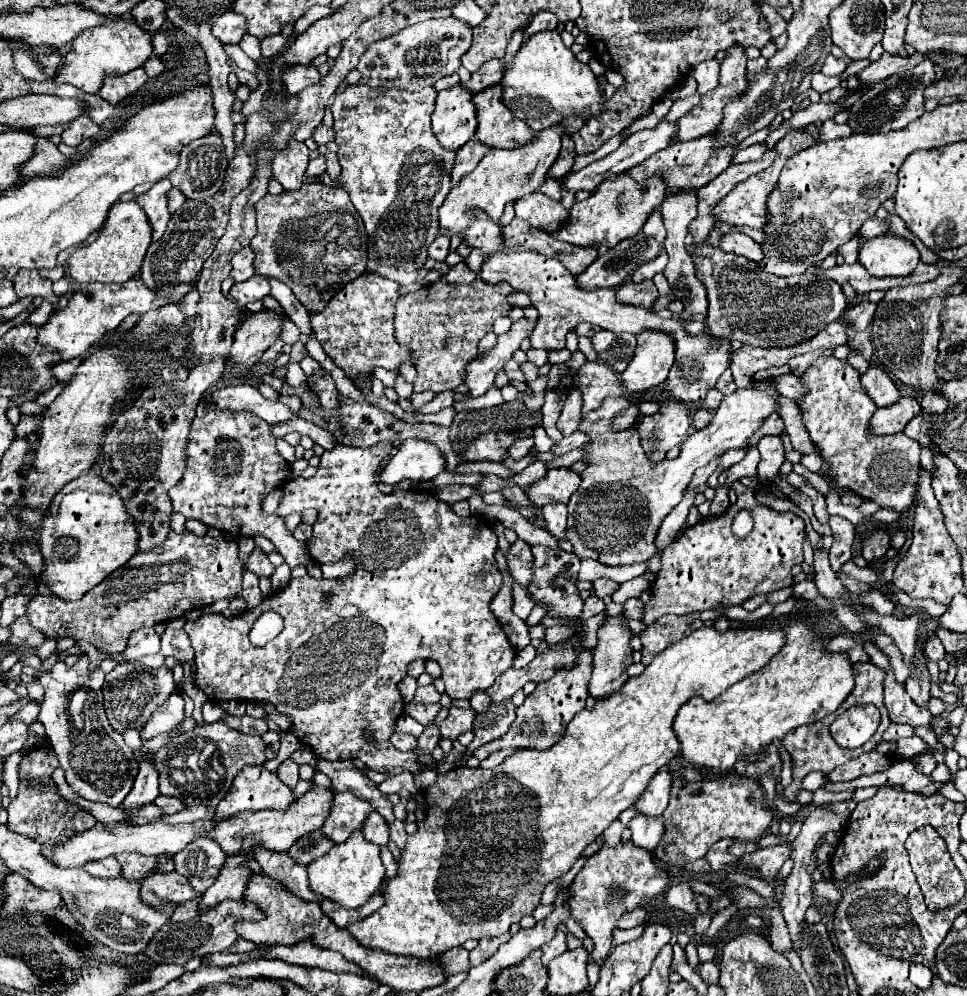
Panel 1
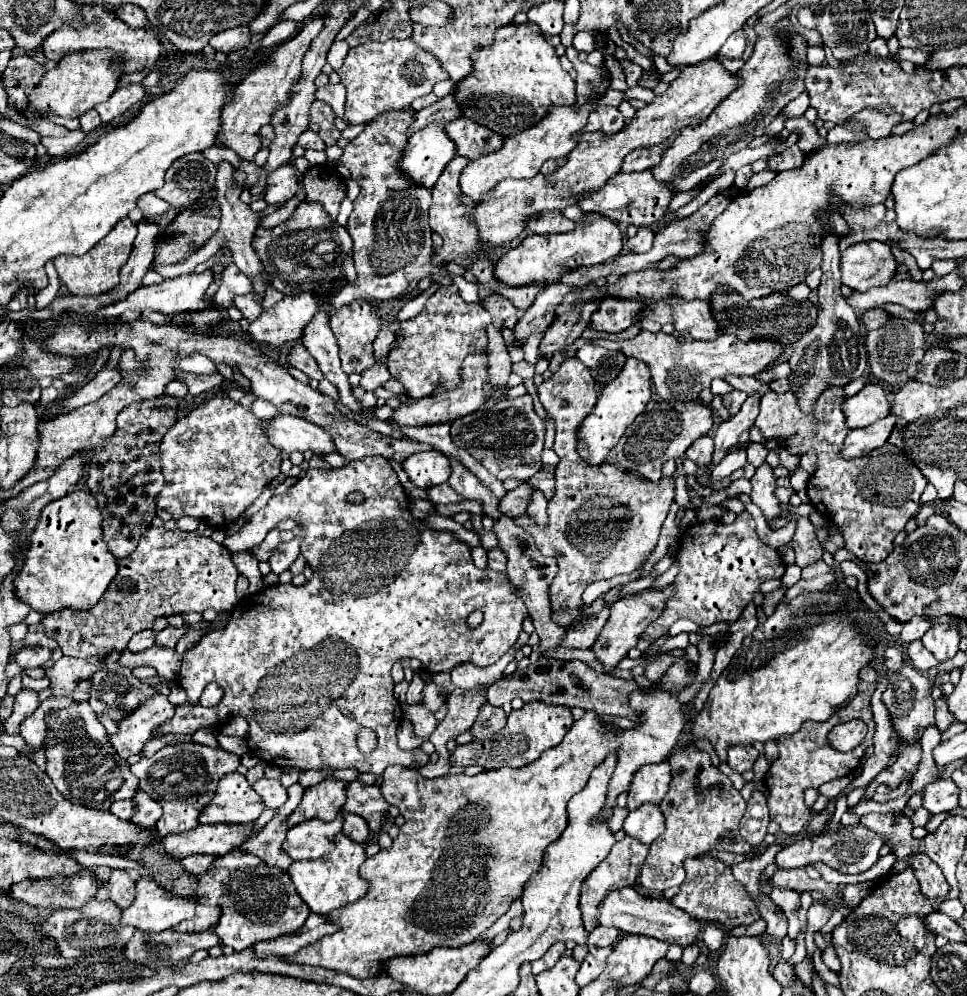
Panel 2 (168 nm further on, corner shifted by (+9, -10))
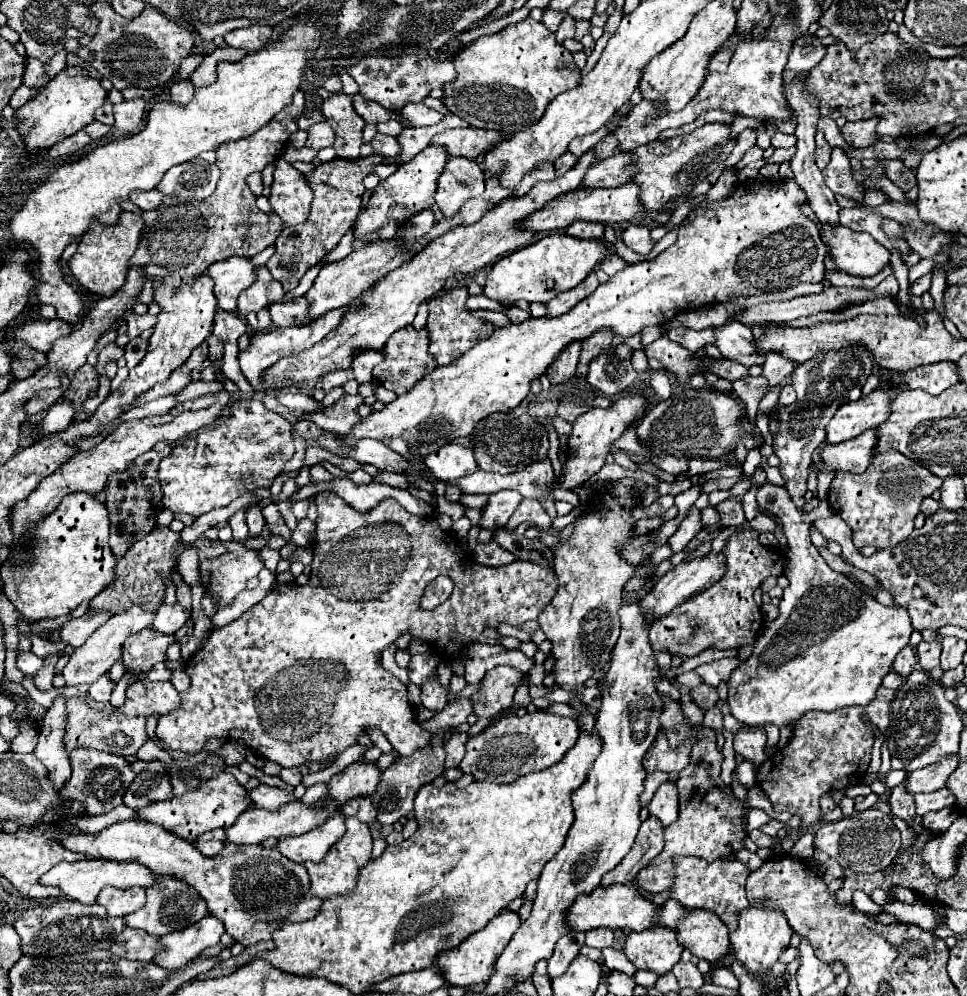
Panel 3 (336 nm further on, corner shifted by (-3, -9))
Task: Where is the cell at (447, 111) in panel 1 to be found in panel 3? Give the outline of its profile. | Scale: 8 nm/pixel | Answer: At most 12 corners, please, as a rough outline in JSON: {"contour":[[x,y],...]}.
{"contour":[[437,145],[381,181],[353,233],[393,237],[435,203],[451,155]]}

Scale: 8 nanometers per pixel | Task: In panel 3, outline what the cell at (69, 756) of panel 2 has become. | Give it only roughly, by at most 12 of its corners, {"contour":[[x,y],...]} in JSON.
{"contour":[[77,747],[65,799],[89,815],[121,805],[137,777],[125,757]]}

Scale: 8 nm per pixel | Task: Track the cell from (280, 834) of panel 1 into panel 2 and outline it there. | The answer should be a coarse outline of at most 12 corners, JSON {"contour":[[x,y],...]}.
{"contour":[[329,778],[307,788],[289,826],[333,820],[347,800],[347,782]]}

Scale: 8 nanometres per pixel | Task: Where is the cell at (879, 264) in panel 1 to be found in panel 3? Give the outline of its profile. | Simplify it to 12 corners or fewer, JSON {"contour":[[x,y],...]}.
{"contour":[[823,227],[837,267],[875,277],[889,265],[869,233]]}

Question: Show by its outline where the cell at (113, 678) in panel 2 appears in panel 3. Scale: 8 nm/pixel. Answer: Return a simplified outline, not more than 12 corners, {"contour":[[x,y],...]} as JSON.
{"contour":[[149,627],[125,641],[121,663],[143,681],[173,635],[153,633]]}

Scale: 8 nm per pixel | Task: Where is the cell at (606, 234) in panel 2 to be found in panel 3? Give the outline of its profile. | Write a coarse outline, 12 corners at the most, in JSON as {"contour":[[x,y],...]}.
{"contour":[[555,231],[499,259],[483,293],[545,303],[609,253]]}

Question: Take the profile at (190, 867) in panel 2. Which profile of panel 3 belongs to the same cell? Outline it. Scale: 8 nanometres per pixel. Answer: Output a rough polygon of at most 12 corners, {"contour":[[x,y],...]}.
{"contour":[[221,841],[195,843],[205,857],[215,857],[223,849]]}

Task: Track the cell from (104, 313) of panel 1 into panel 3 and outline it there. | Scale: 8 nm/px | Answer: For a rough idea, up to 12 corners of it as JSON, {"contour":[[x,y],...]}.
{"contour":[[227,257],[209,267],[223,311],[237,311],[237,297],[255,281],[247,257]]}

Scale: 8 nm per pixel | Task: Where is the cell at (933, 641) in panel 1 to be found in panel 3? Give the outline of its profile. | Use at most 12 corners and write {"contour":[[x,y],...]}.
{"contour":[[921,641],[917,657],[923,671],[939,665],[939,641]]}

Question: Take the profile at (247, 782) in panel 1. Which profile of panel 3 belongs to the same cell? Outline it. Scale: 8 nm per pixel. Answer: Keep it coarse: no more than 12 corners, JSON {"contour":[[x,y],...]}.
{"contour":[[231,775],[153,803],[139,819],[193,841],[251,809]]}

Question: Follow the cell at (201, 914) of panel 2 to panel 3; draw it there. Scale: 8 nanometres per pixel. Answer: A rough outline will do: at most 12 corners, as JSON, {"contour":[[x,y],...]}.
{"contour":[[207,915],[197,925],[161,937],[165,969],[189,965],[205,947],[219,943],[225,927]]}

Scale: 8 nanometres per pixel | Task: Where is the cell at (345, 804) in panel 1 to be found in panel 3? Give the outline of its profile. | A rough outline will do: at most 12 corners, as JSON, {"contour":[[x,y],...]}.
{"contour":[[341,811],[305,835],[279,839],[295,863],[317,863],[343,835]]}

